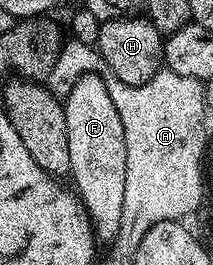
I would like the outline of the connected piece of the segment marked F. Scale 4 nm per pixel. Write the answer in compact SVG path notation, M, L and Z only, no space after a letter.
M101 73L86 74L74 82L74 86L64 96L66 123L68 124L69 177L74 178L73 189L82 199L82 206L94 227L94 236L99 243L109 244L120 232L120 216L124 212L124 172L126 171L126 145L124 126L120 124L120 114L112 96L108 96L106 78Z

